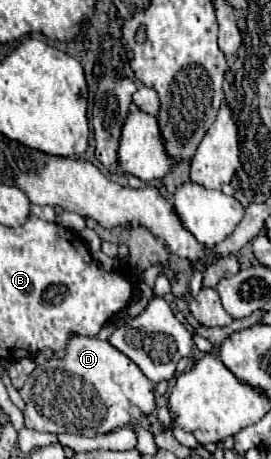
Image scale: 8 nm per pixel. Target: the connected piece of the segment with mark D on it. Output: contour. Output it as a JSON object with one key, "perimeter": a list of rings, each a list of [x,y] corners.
{"perimeter":[[[75,336],[69,344],[67,344],[67,350],[65,350],[65,356],[63,358],[57,358],[57,360],[49,360],[45,364],[39,364],[31,376],[27,378],[25,386],[19,388],[19,394],[25,402],[25,410],[23,410],[23,416],[25,416],[25,428],[33,428],[33,430],[41,430],[41,432],[55,432],[55,434],[81,434],[81,436],[97,436],[97,434],[107,434],[107,432],[113,432],[121,426],[137,426],[139,420],[139,414],[151,414],[155,410],[155,384],[137,368],[137,364],[133,364],[133,360],[129,360],[127,356],[121,356],[121,352],[117,352],[117,348],[113,348],[109,342],[105,340],[99,340],[99,338],[87,338],[87,336]]]}

